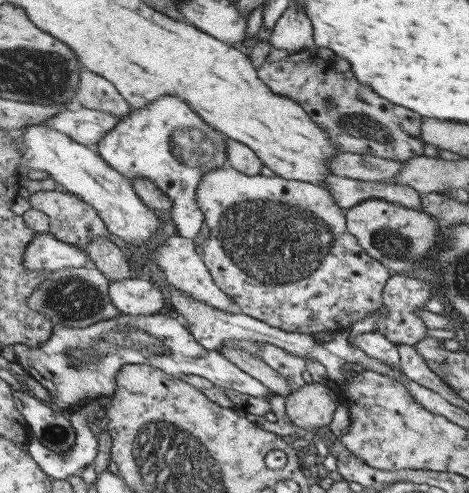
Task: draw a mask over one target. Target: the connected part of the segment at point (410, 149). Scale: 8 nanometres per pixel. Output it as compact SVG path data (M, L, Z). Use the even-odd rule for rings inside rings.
M331 55L331 62L324 62L322 60L322 66L328 64L330 68L326 70L310 70L308 68L308 76L314 74L314 82L318 80L324 80L326 72L328 72L328 78L331 78L324 84L324 86L316 86L316 94L288 94L290 92L290 86L269 86L271 90L283 96L290 96L296 100L298 104L302 105L306 112L313 118L314 122L317 122L324 131L328 132L328 135L332 137L332 143L342 150L342 153L353 153L362 155L373 155L379 158L386 158L394 161L410 161L414 158L424 156L424 146L426 142L422 139L422 123L425 117L409 108L404 108L398 104L390 102L382 96L378 96L368 84L360 84L360 81L356 76L352 76L352 72L346 71L344 73L334 70L334 57ZM333 98L335 106L333 109L329 109L327 100Z

